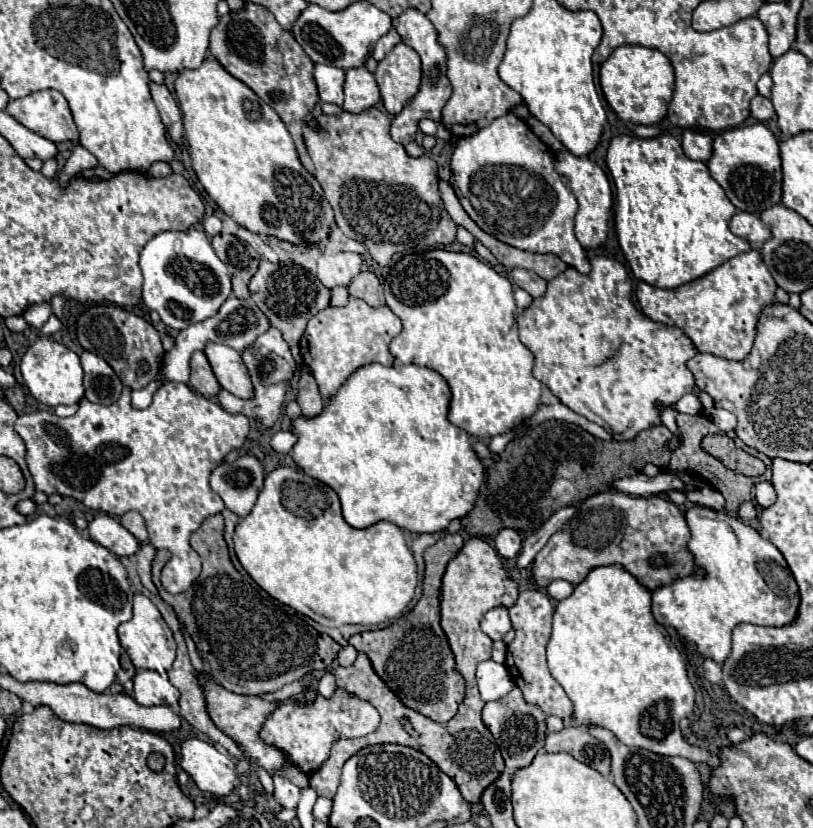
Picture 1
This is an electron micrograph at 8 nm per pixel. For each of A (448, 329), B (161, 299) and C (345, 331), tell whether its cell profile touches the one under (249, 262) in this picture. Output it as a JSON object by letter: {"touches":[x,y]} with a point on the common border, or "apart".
{"A":"apart","B":{"touches":[223,264]},"C":"apart"}

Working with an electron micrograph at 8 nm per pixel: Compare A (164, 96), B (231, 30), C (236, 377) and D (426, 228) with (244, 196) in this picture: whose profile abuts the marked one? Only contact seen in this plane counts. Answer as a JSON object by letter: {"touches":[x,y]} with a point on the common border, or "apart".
{"A":{"touches":[181,116]},"B":{"touches":[249,88]},"C":"apart","D":{"touches":[326,199]}}

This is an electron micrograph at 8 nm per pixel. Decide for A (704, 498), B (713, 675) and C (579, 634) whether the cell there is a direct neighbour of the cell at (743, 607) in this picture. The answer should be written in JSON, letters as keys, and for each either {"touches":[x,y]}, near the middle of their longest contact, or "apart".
{"A":{"touches":[709,507]},"B":{"touches":[712,658]},"C":{"touches":[653,613]}}

